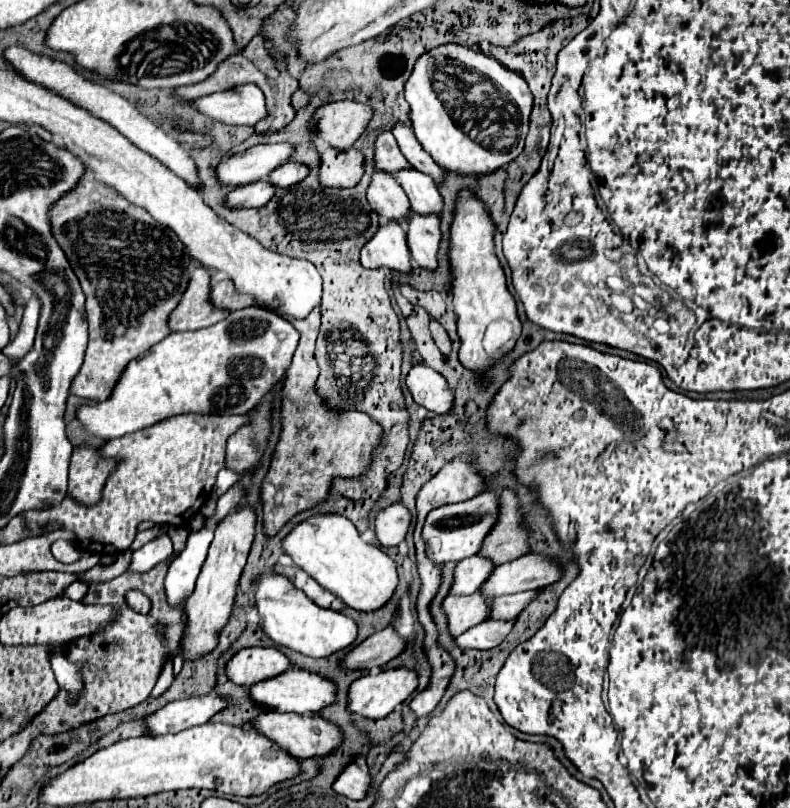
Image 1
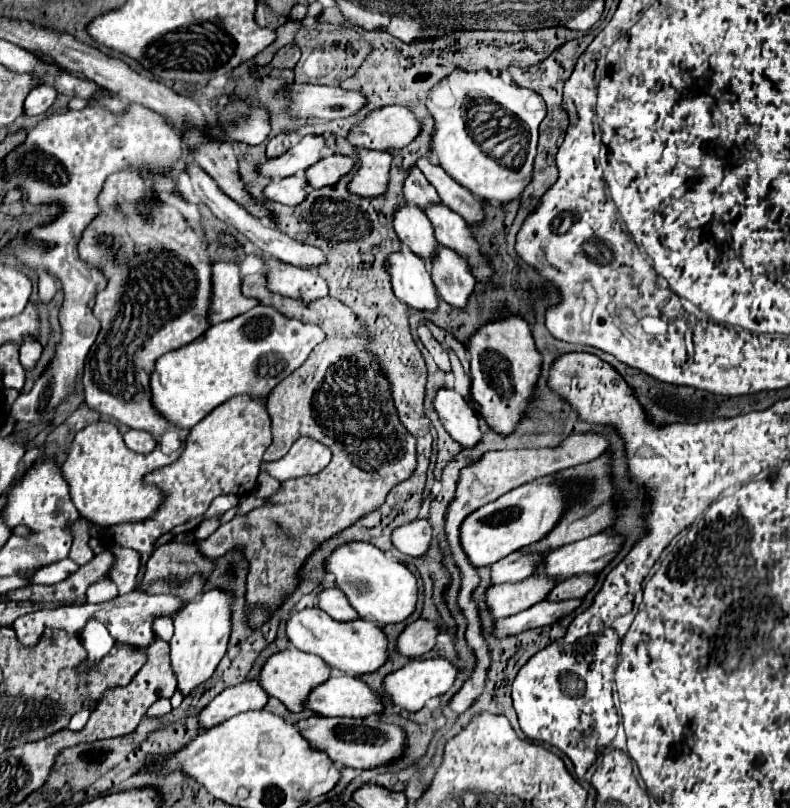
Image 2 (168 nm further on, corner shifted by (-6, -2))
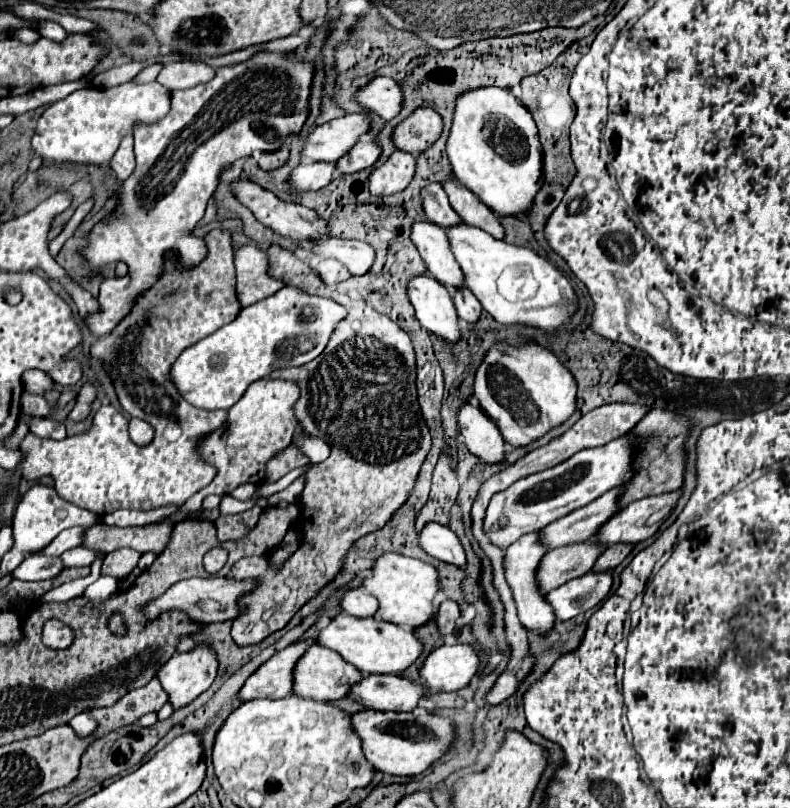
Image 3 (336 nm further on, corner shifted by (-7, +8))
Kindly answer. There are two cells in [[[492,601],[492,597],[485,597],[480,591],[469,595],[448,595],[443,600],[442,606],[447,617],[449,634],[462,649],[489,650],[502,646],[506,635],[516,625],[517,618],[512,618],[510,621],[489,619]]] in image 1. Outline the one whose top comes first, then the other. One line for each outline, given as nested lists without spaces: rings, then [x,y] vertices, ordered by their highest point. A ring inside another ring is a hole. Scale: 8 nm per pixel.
[[[480,591],[469,595],[448,595],[443,600],[449,634],[457,638],[466,630],[489,619],[492,597],[485,597]]]
[[[512,618],[510,621],[488,619],[481,622],[477,626],[473,626],[455,638],[455,642],[462,649],[478,649],[489,650],[502,646],[506,635],[512,631],[516,625],[517,618]]]

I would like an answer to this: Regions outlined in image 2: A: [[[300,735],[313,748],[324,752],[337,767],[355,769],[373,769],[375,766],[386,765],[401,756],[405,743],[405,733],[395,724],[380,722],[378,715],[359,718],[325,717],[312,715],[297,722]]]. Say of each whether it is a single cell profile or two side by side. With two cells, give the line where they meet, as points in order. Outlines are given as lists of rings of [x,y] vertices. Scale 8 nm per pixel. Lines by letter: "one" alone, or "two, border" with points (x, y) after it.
A: one

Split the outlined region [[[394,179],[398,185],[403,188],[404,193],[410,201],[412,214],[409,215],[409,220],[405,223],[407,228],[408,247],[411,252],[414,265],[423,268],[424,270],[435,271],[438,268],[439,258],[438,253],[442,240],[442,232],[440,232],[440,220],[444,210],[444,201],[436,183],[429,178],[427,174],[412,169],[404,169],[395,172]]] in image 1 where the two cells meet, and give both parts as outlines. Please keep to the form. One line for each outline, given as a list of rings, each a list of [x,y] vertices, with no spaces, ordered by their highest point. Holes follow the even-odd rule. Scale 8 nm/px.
[[[412,169],[395,172],[394,179],[408,196],[411,210],[420,215],[436,215],[438,219],[444,210],[444,201],[436,183],[427,174]]]
[[[413,211],[404,225],[407,228],[408,247],[414,265],[424,270],[435,271],[438,268],[438,253],[442,240],[438,217],[420,215]]]

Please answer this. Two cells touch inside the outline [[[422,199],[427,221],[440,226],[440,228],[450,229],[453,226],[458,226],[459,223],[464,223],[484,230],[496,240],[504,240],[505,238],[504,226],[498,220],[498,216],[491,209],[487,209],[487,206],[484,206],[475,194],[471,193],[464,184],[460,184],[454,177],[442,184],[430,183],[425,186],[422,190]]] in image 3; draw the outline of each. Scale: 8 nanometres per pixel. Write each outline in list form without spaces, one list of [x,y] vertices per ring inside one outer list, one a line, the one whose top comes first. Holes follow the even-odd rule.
[[[452,177],[450,181],[442,183],[442,186],[451,207],[462,218],[462,223],[480,228],[496,240],[504,240],[505,230],[498,216],[487,209],[464,184]]]
[[[430,183],[425,186],[422,190],[422,199],[428,222],[444,229],[450,229],[462,223],[462,218],[451,207],[442,184]]]

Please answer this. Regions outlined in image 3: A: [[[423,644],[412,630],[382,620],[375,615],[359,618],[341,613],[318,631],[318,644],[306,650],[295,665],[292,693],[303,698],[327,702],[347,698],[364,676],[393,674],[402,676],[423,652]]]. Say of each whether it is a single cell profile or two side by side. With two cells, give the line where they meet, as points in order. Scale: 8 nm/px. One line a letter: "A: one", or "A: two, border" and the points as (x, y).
A: two, border (318, 644), (334, 649), (364, 675)

